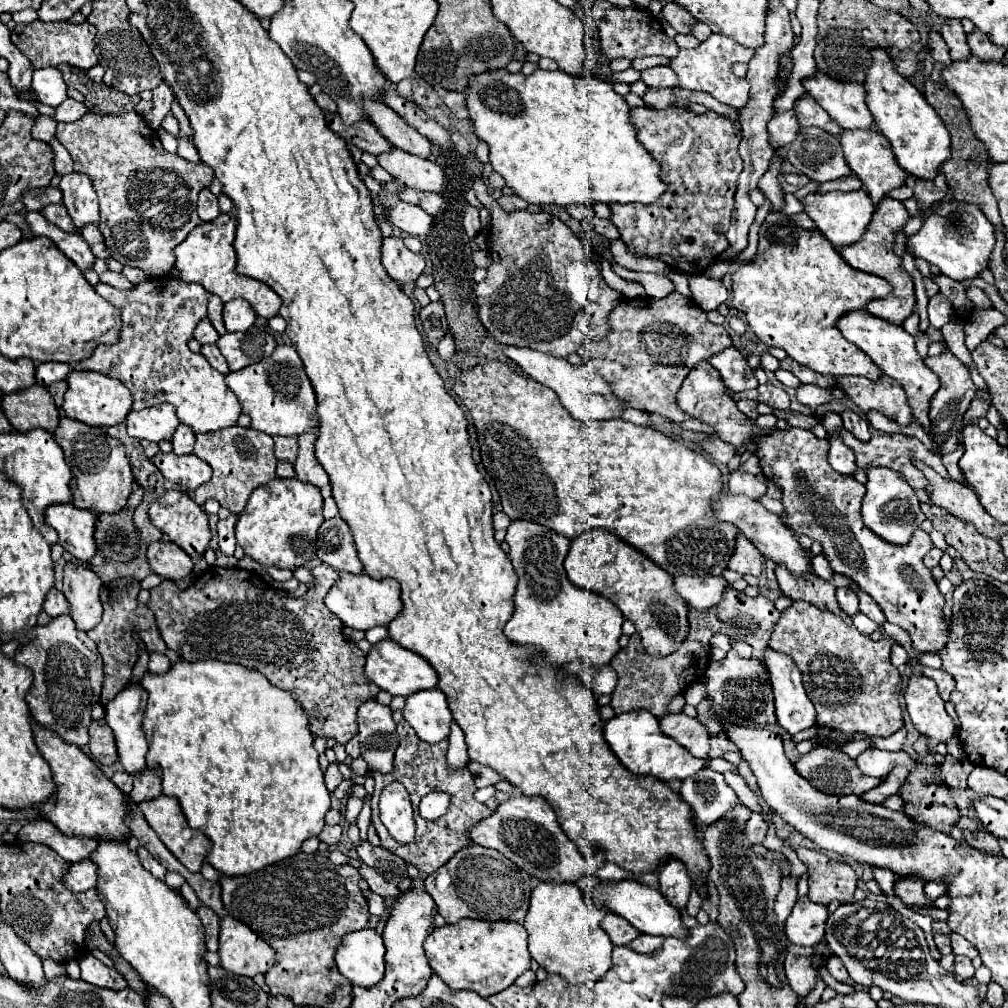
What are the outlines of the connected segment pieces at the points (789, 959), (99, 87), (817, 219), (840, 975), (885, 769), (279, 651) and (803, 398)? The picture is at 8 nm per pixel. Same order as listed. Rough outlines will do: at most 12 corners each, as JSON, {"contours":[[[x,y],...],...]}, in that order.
{"contours":[[[787,946],[785,974],[803,998],[815,986],[813,950]],[[57,66],[93,114],[133,112],[139,94],[95,84],[85,72]],[[865,190],[809,194],[805,212],[839,248],[875,212]],[[837,956],[825,962],[829,970],[837,982],[849,980],[845,966]],[[867,748],[857,766],[867,776],[887,776],[917,762],[901,752]],[[259,574],[163,580],[147,606],[183,660],[233,662],[289,690],[341,744],[379,688],[323,604]],[[801,384],[797,400],[815,408],[829,402],[833,396],[817,386]]]}

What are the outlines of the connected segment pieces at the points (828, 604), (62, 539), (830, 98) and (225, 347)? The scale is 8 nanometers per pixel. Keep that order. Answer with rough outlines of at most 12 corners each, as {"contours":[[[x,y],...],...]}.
{"contours":[[[785,566],[775,574],[781,592],[843,616],[835,586],[819,578],[793,578]],[[49,506],[59,544],[87,564],[97,554],[93,512]],[[817,72],[805,90],[843,130],[877,130],[863,84]],[[249,328],[217,340],[229,370],[273,354],[271,334]]]}

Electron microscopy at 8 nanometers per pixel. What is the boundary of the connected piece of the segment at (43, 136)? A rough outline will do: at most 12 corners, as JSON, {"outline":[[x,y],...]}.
{"outline":[[43,116],[33,124],[31,136],[37,140],[53,140],[57,120]]}

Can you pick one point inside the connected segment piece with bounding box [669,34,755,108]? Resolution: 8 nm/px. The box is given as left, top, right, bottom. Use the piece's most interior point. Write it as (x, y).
(708, 68)

